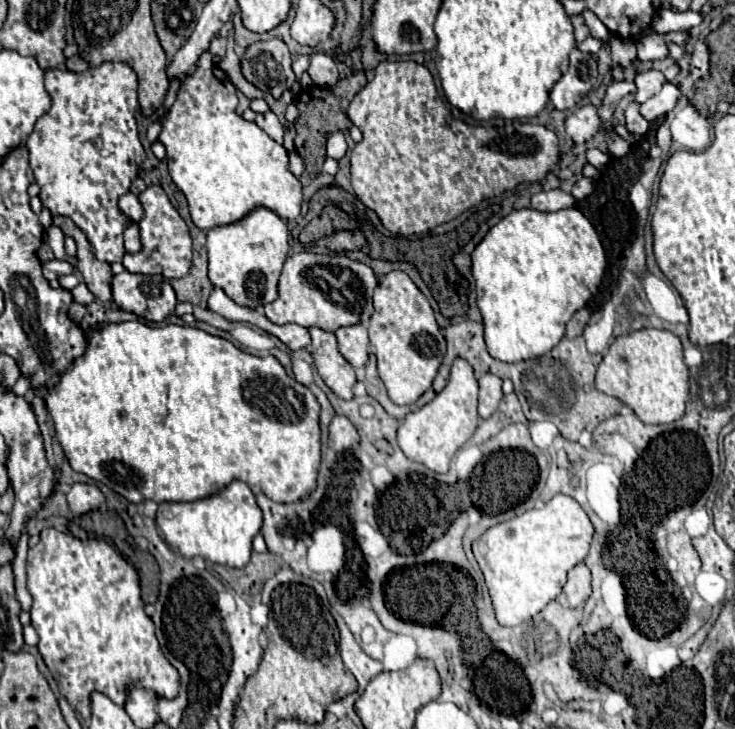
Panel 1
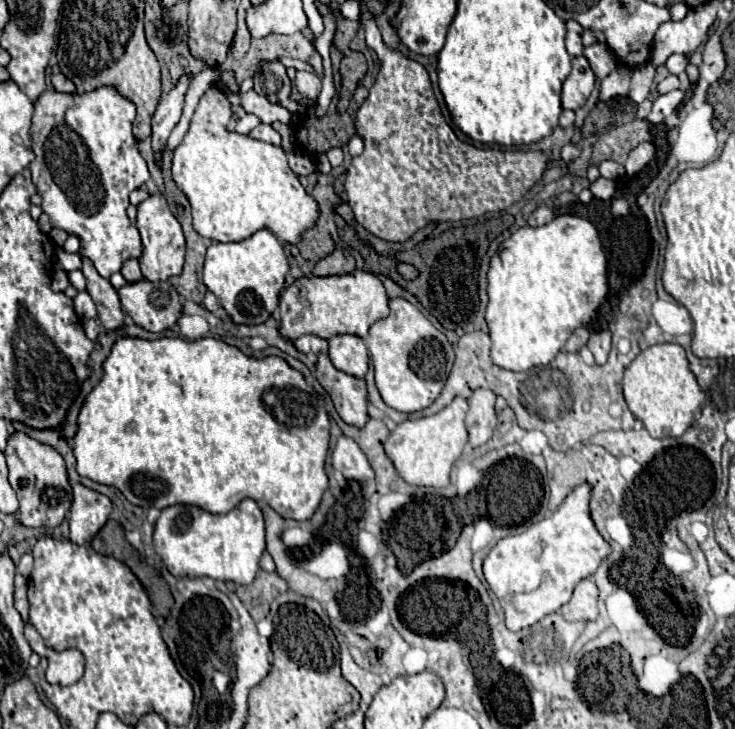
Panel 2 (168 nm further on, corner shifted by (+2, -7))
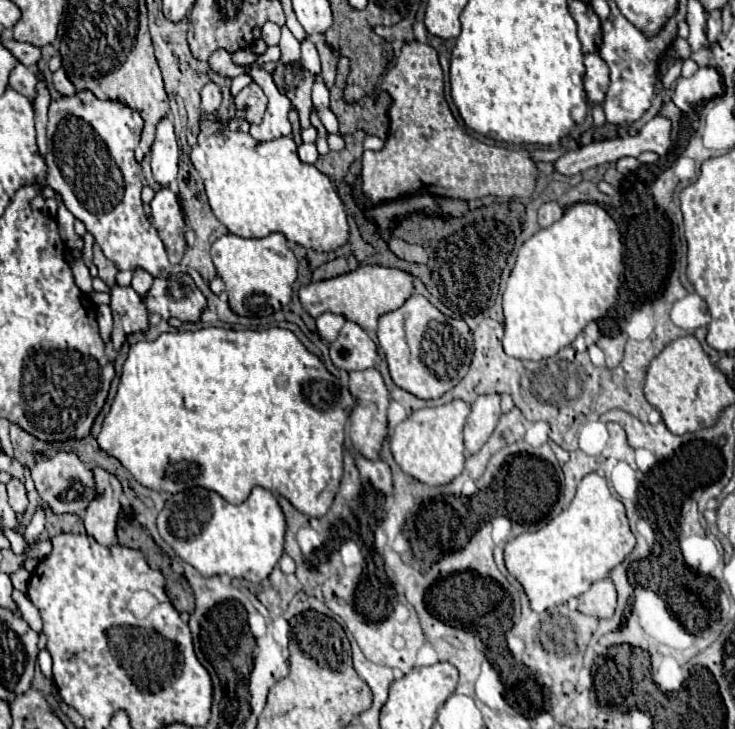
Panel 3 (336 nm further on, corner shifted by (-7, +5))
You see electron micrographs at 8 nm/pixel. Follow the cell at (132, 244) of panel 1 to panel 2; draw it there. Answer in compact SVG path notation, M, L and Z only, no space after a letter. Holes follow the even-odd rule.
M127 260L127 262L123 264L121 274L123 274L123 278L125 278L129 284L133 284L133 282L137 282L137 280L143 280L143 274L141 274L141 270L139 270L139 260Z

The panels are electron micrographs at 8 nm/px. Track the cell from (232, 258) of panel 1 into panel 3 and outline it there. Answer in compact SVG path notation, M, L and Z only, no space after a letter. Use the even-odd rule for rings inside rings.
M274 232L266 238L242 238L226 234L212 244L212 262L226 284L228 304L240 316L270 316L292 300L292 284L298 276L298 260L286 244L286 236Z

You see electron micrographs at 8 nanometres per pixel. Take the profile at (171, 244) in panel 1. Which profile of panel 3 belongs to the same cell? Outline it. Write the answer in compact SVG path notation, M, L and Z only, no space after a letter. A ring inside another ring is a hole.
M160 188L150 202L152 208L152 224L162 238L168 258L172 264L178 264L186 252L186 238L184 238L184 214L178 202L176 192L170 188Z

